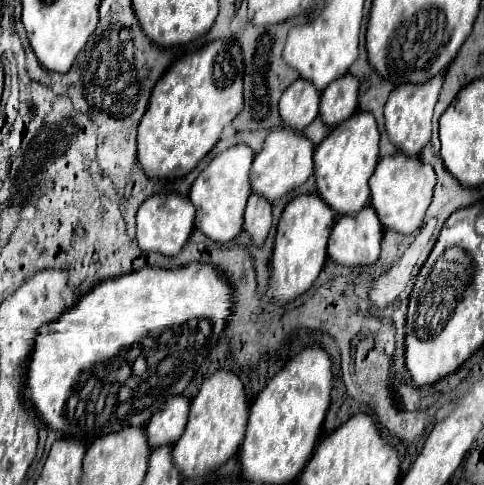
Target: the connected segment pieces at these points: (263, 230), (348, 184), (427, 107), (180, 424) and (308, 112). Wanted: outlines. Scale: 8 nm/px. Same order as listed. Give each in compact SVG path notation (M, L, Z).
M252 193L244 213L244 231L252 237L256 245L262 245L270 231L270 225L272 225L272 205L264 197Z
M356 111L350 119L330 131L328 139L314 151L314 175L320 197L340 215L354 215L370 201L368 181L378 163L380 133L372 113Z
M444 73L436 75L436 79L430 79L428 83L402 83L398 85L388 101L386 101L386 109L384 109L384 117L386 117L386 133L390 135L388 139L398 147L398 151L416 157L420 155L420 151L426 147L426 143L430 141L430 129L432 129L432 113L434 113L434 105L438 101L440 89L444 85Z
M182 395L168 399L156 415L146 425L146 435L150 447L160 447L160 445L174 445L176 439L180 439L186 421L188 421L188 409L190 401Z
M298 79L284 91L280 99L280 117L294 131L304 131L304 127L318 117L318 105L320 91L316 91L310 81Z

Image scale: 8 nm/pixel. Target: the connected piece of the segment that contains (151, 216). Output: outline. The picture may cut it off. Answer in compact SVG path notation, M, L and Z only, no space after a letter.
M156 193L150 195L138 209L136 241L144 253L158 251L168 257L178 255L192 231L194 231L194 207L188 197L182 197L178 193Z

